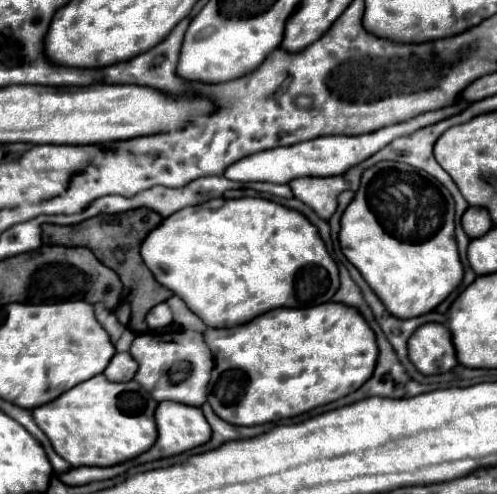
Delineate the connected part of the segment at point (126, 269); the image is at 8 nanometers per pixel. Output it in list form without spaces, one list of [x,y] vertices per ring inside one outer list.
[[[146,207],[142,209],[134,209],[134,211],[126,211],[126,213],[118,213],[118,215],[96,215],[92,219],[86,219],[78,225],[44,225],[42,227],[42,243],[44,245],[66,245],[66,247],[88,247],[102,263],[106,263],[106,267],[110,267],[112,271],[116,271],[124,283],[124,301],[128,301],[132,305],[132,331],[136,335],[146,331],[146,313],[170,299],[174,293],[170,289],[166,289],[164,285],[160,285],[154,275],[148,275],[148,267],[144,265],[142,257],[140,257],[140,245],[146,239],[146,235],[158,227],[162,221],[162,217]]]

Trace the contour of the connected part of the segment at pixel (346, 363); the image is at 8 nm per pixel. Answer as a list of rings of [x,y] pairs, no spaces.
[[[334,301],[304,309],[272,309],[270,313],[264,313],[262,317],[238,327],[208,329],[204,337],[216,361],[208,403],[218,417],[232,425],[250,427],[272,423],[338,401],[340,397],[360,389],[372,377],[378,361],[376,337],[364,317],[354,307]]]

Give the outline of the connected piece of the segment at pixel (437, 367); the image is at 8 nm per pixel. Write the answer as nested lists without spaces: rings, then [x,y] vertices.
[[[426,323],[408,341],[410,361],[424,375],[438,375],[458,365],[452,333],[446,325]]]

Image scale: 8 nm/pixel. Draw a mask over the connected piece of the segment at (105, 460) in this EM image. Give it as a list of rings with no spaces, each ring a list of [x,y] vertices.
[[[96,375],[32,413],[60,457],[70,461],[74,467],[106,467],[130,461],[154,445],[158,439],[158,429],[154,425],[156,407],[158,401],[154,401],[136,381],[112,383],[104,375]]]

